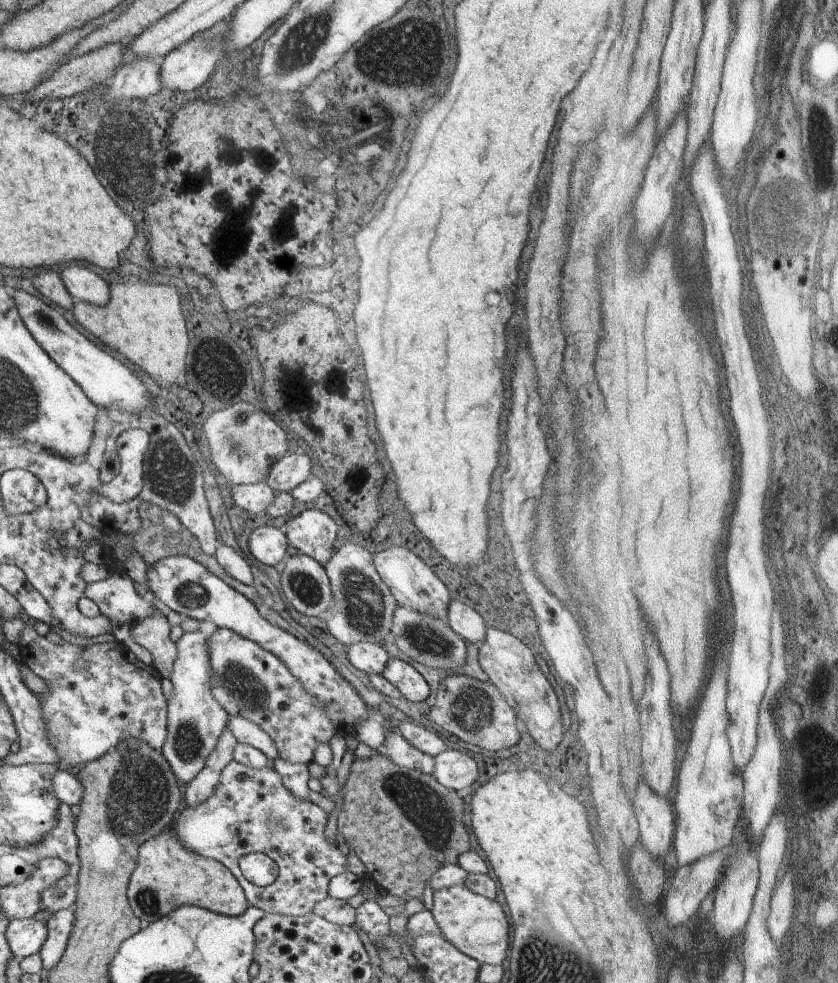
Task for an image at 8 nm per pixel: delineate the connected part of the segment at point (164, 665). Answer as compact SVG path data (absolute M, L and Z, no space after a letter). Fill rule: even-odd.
M159 607L144 622L131 628L131 637L136 644L147 648L152 654L152 666L164 676L172 674L172 665L176 660L177 646L170 638L171 626L166 619L166 610Z

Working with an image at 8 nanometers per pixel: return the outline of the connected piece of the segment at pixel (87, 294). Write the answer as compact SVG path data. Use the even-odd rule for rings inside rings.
M68 264L59 275L74 300L96 306L106 306L110 302L109 281L103 280L88 266Z

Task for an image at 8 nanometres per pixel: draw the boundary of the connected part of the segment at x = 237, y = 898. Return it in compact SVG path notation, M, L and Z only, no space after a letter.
M171 827L140 844L136 868L127 886L127 897L142 929L178 906L200 906L228 916L240 916L248 908L244 889L232 872L221 862L184 848Z

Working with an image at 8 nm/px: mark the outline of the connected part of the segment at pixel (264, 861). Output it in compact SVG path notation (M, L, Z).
M250 853L240 858L244 878L259 887L272 884L279 875L278 865L266 853Z

